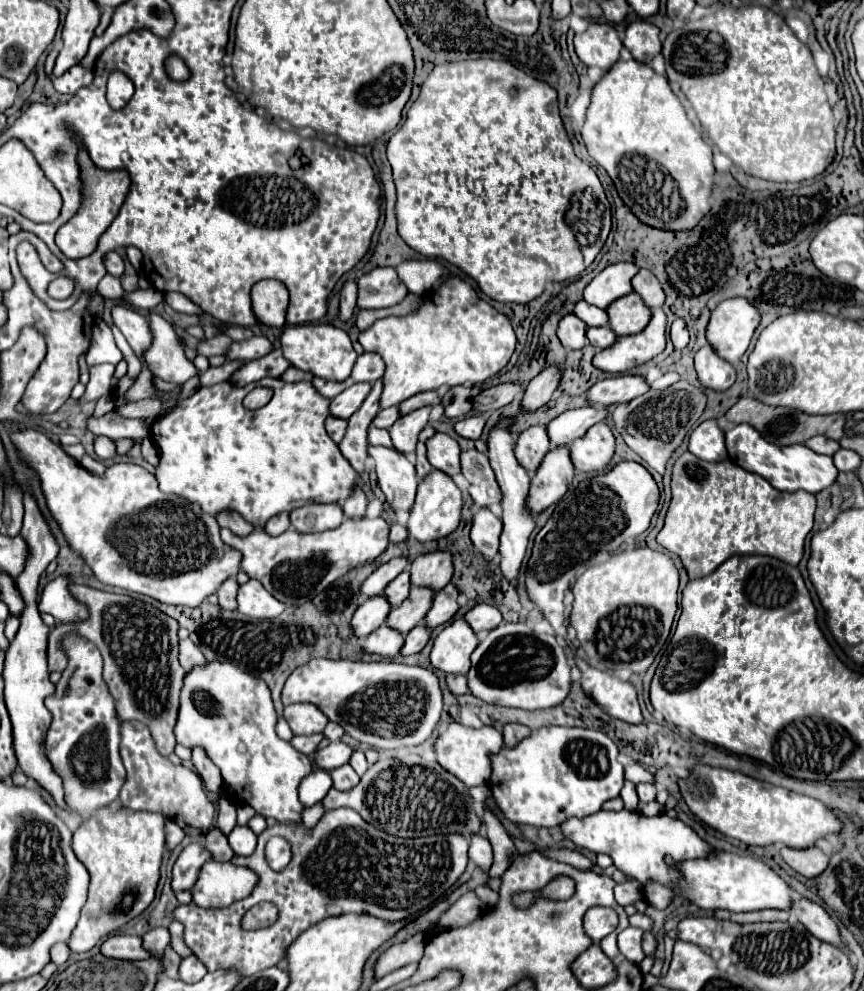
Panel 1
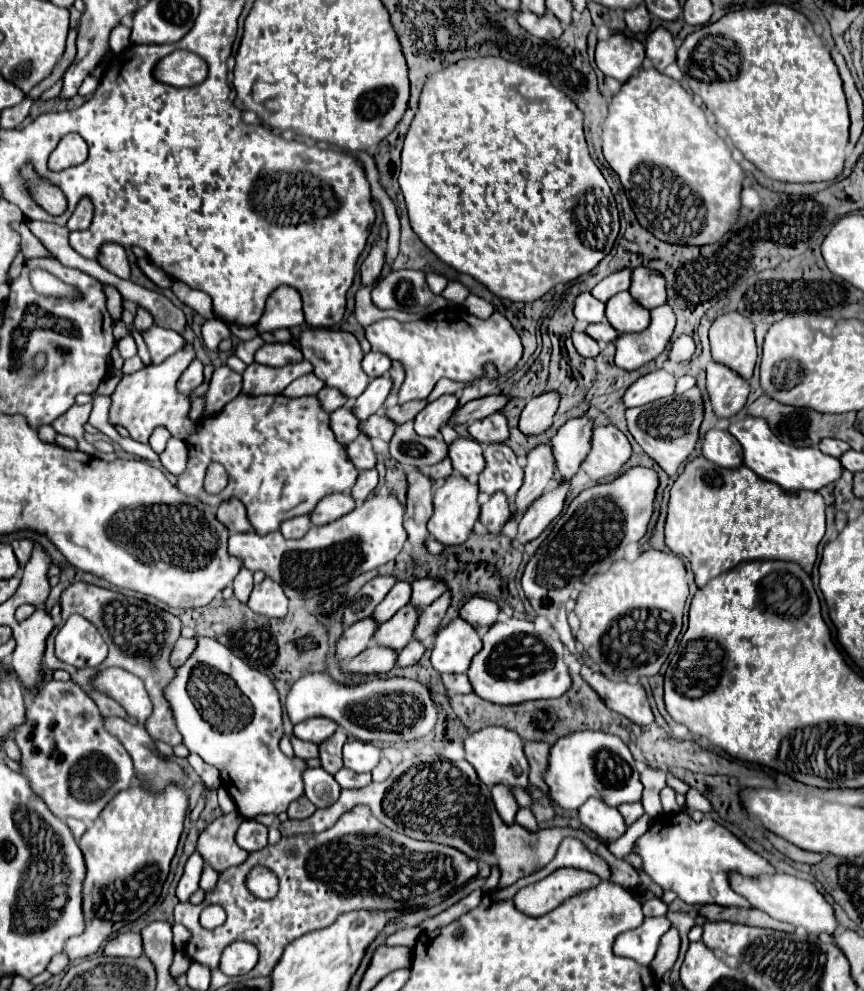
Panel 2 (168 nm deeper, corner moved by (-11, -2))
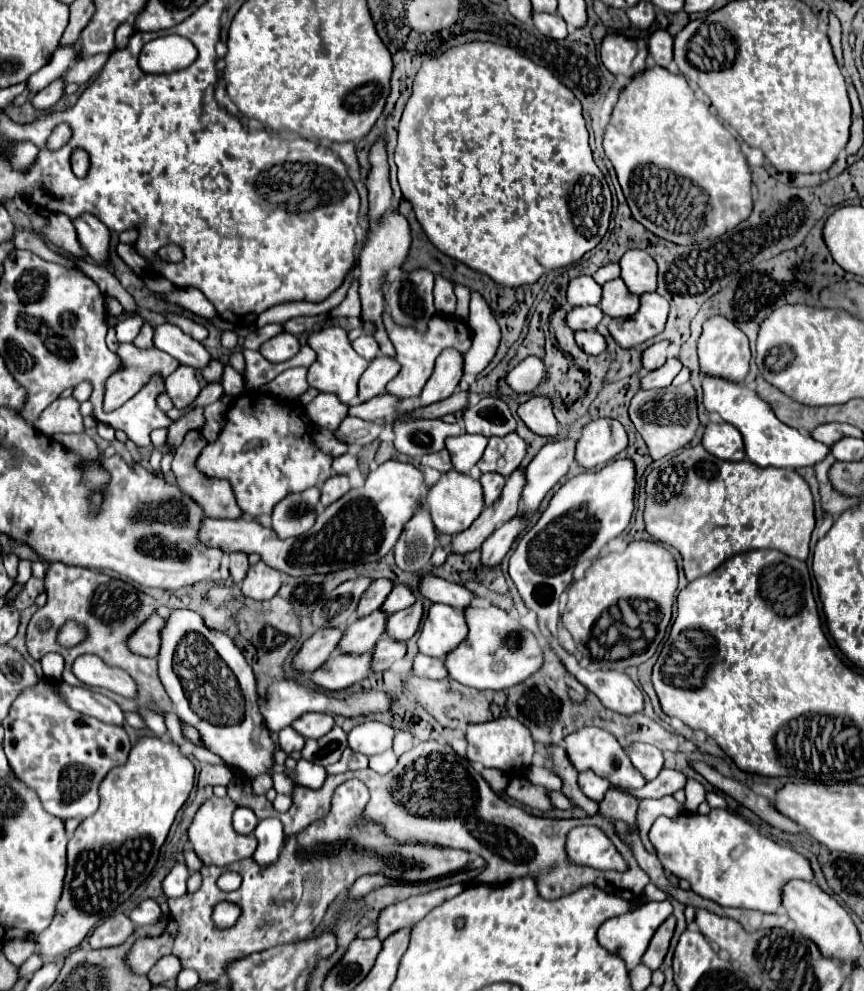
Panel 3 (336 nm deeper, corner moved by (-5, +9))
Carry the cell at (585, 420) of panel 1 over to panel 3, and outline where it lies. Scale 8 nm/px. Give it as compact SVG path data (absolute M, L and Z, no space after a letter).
M552 439L548 441L538 455L526 467L526 487L522 491L522 513L530 515L538 509L540 501L548 495L548 491L568 473L574 463L576 439Z

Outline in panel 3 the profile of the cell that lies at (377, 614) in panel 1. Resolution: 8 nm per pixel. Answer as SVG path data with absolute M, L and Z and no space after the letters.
M334 627L318 629L308 641L304 641L302 649L294 657L294 665L302 673L316 671L338 649L338 643L340 643L342 635L344 635L342 629L334 629Z

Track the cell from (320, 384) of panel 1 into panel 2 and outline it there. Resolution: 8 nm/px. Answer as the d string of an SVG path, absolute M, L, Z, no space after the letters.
M322 388L322 390L316 394L316 398L318 398L322 410L326 410L326 412L334 412L336 408L340 408L340 406L344 406L344 404L348 402L348 398L342 396L342 394L340 394L338 390L334 390L334 388Z

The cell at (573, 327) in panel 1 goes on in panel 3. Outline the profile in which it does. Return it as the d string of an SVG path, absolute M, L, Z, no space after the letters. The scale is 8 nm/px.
M576 331L576 343L588 353L588 355L598 355L606 351L606 341L598 331Z

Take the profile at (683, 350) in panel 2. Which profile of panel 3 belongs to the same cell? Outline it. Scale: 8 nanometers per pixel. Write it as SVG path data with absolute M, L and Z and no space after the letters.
M658 341L652 347L648 347L644 351L644 369L652 371L652 369L662 367L668 357L668 347L670 347L670 341Z

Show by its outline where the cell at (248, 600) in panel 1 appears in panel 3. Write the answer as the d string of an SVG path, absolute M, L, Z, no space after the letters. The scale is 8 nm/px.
M258 561L254 567L248 569L246 579L242 581L242 593L256 601L272 599L282 585L280 573L276 573L272 567L264 565L264 561Z

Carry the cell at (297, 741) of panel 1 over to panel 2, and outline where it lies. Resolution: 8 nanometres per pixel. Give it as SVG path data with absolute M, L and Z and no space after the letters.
M292 736L290 742L292 742L294 754L296 754L298 758L302 758L302 760L306 760L306 758L318 758L318 746L316 746L316 744L304 742L304 740L296 738L296 736Z

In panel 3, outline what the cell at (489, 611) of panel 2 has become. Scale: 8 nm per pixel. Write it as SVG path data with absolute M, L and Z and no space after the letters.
M424 573L422 583L420 583L420 593L428 597L434 603L444 603L454 609L468 609L472 605L474 593L468 591L466 587L460 587L456 583L440 581L438 577L430 577L430 573Z

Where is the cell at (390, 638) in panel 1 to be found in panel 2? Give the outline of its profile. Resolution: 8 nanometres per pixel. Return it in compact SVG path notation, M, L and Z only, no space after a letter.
M368 644L364 652L360 652L356 658L344 664L346 674L386 674L394 668L398 652L390 648L382 648L376 644Z

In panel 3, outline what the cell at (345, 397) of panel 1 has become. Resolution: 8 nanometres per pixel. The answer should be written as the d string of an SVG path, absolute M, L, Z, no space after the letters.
M384 355L376 357L368 365L368 369L362 373L362 377L360 377L360 383L358 383L358 401L364 403L364 401L384 393L386 391L386 383L392 377L396 377L398 371L400 371L400 365L394 359L384 357Z

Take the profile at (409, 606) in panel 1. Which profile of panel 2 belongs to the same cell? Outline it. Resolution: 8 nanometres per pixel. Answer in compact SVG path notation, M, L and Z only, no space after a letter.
M414 606L400 608L390 620L380 624L374 632L374 642L378 646L390 648L394 652L400 652L412 638L414 626L418 622L418 610Z

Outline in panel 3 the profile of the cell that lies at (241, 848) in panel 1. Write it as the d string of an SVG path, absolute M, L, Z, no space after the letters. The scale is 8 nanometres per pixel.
M238 807L234 811L234 831L240 835L250 835L258 825L258 817L248 807Z

